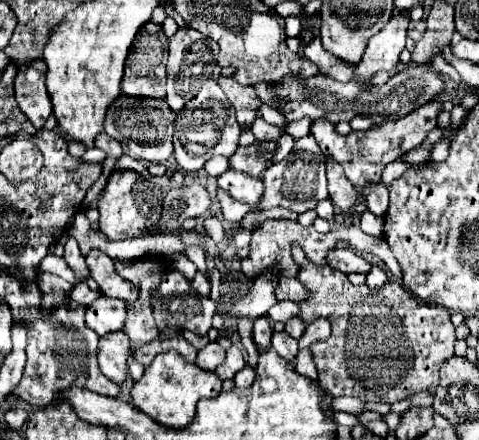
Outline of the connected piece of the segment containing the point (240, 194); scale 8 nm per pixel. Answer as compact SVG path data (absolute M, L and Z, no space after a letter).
M228 169L226 173L222 173L218 177L218 187L222 191L226 191L232 199L248 203L248 205L258 203L258 199L262 197L262 191L264 191L264 183L260 179L234 171L234 169Z

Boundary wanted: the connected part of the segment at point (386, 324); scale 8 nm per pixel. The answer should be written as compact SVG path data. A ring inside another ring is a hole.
M294 247L292 257L298 265L298 281L308 289L308 299L298 303L298 319L310 325L314 319L324 317L332 325L332 335L326 341L310 345L312 361L318 369L318 381L328 395L332 397L352 395L362 401L398 403L422 391L428 393L436 391L438 369L450 355L454 355L454 341L456 341L454 325L446 309L438 309L414 299L414 295L402 289L402 285L392 281L388 281L380 289L370 289L366 283L352 285L346 273L336 271L328 265L316 265L308 261L301 248ZM350 303L372 303L372 315L352 315Z

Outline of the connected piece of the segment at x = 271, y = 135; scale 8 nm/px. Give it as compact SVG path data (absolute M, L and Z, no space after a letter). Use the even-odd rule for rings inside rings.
M256 118L252 124L252 132L261 143L278 140L285 130L269 124L261 118Z

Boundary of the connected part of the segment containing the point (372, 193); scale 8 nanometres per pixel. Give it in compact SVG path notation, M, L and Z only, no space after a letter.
M370 181L362 187L362 203L366 211L384 217L388 209L388 189L382 181Z

